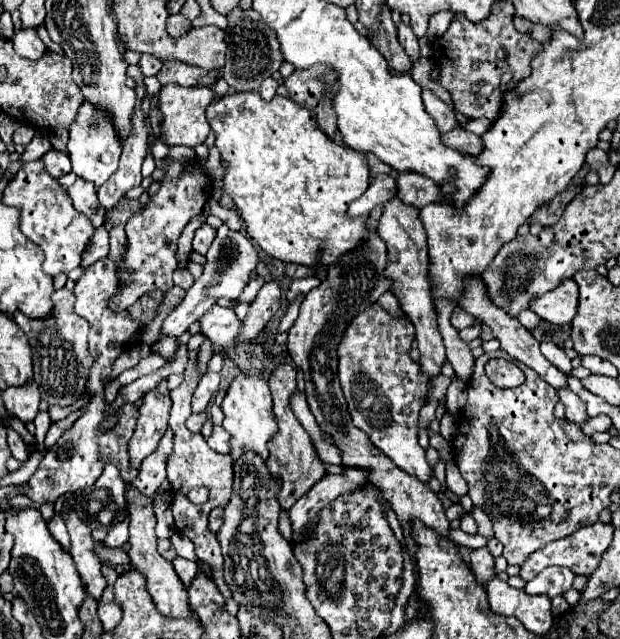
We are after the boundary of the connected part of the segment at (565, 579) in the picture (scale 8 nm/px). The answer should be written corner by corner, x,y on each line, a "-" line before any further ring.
553,566
553,568
545,568
545,572
535,576
533,580
529,580
523,590
527,594
547,594
549,598
555,598
571,588
573,578
575,578
575,574
569,572
567,568

